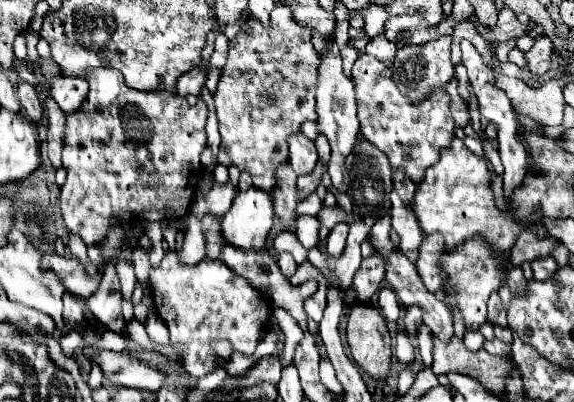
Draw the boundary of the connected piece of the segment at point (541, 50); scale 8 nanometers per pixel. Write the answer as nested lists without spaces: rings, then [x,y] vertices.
[[[544,35],[536,37],[536,43],[526,53],[526,59],[528,59],[526,69],[532,71],[534,79],[540,79],[542,73],[548,71],[550,65],[554,63],[554,45],[552,45],[552,41],[548,37],[544,37]]]

